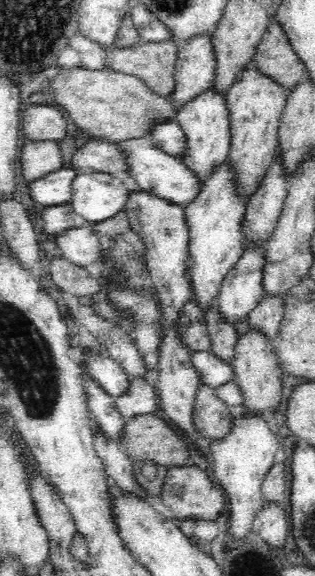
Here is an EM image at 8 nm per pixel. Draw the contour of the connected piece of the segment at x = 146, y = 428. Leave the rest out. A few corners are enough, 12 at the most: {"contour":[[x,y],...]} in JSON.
{"contour":[[160,416],[127,420],[122,448],[138,484],[160,495],[190,443]]}

